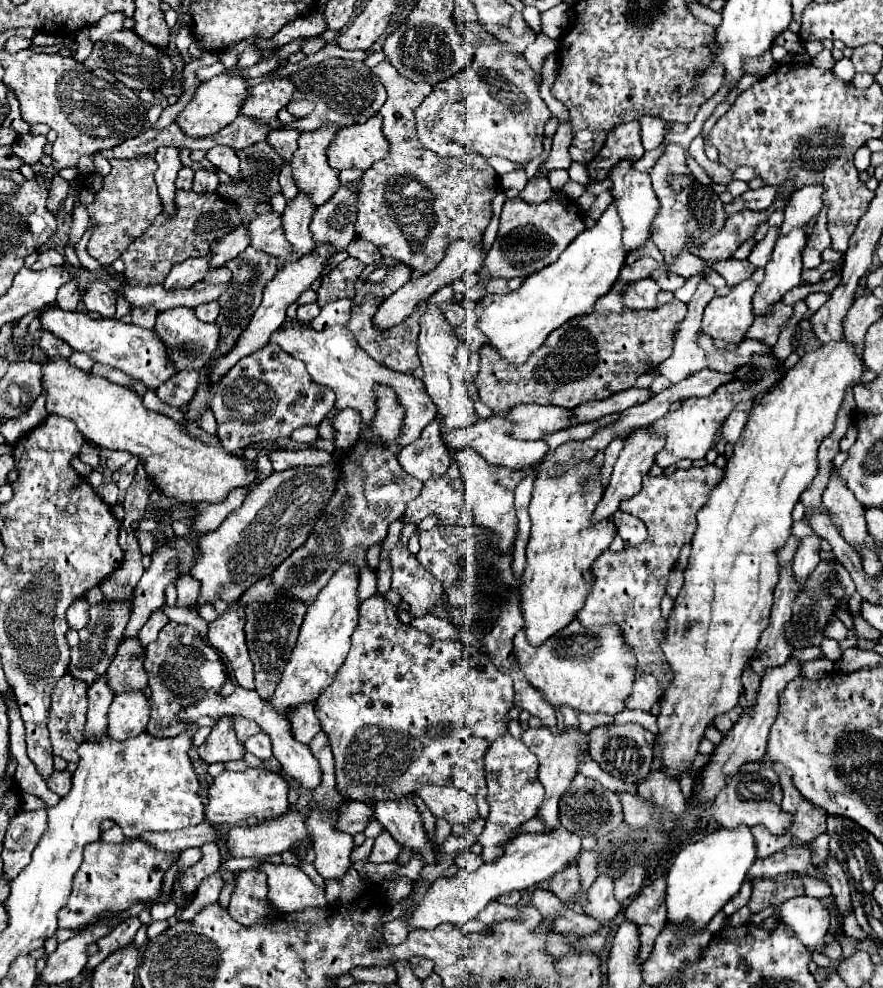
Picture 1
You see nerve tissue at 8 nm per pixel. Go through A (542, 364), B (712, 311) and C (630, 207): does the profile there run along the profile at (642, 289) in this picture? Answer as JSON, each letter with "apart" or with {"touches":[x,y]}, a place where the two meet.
{"A":{"touches":[624,303]},"B":"apart","C":"apart"}

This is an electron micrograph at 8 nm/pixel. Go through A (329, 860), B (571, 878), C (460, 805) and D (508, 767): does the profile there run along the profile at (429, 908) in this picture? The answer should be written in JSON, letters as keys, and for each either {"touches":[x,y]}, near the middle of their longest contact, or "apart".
{"A":"apart","B":{"touches":[562,869]},"C":"apart","D":{"touches":[498,855]}}

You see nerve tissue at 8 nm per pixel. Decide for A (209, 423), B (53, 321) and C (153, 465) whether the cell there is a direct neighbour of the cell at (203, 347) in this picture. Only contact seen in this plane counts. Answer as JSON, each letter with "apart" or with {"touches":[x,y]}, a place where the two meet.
{"A":"apart","B":{"touches":[166,349]},"C":"apart"}

